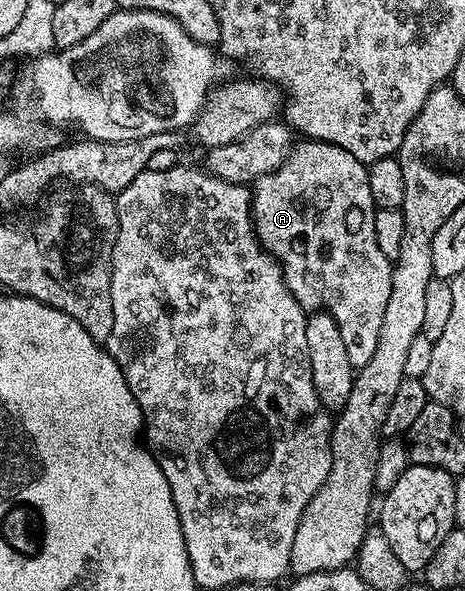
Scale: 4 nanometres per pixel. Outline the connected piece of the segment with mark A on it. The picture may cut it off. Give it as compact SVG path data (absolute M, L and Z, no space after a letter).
M309 139L301 143L291 148L280 167L253 182L250 216L254 219L254 235L278 262L284 283L296 303L305 311L330 313L338 324L344 347L348 347L348 359L352 359L355 370L360 370L376 352L384 307L388 307L388 291L392 291L392 261L376 243L376 206L368 188L368 168L356 155L344 151L344 147Z

